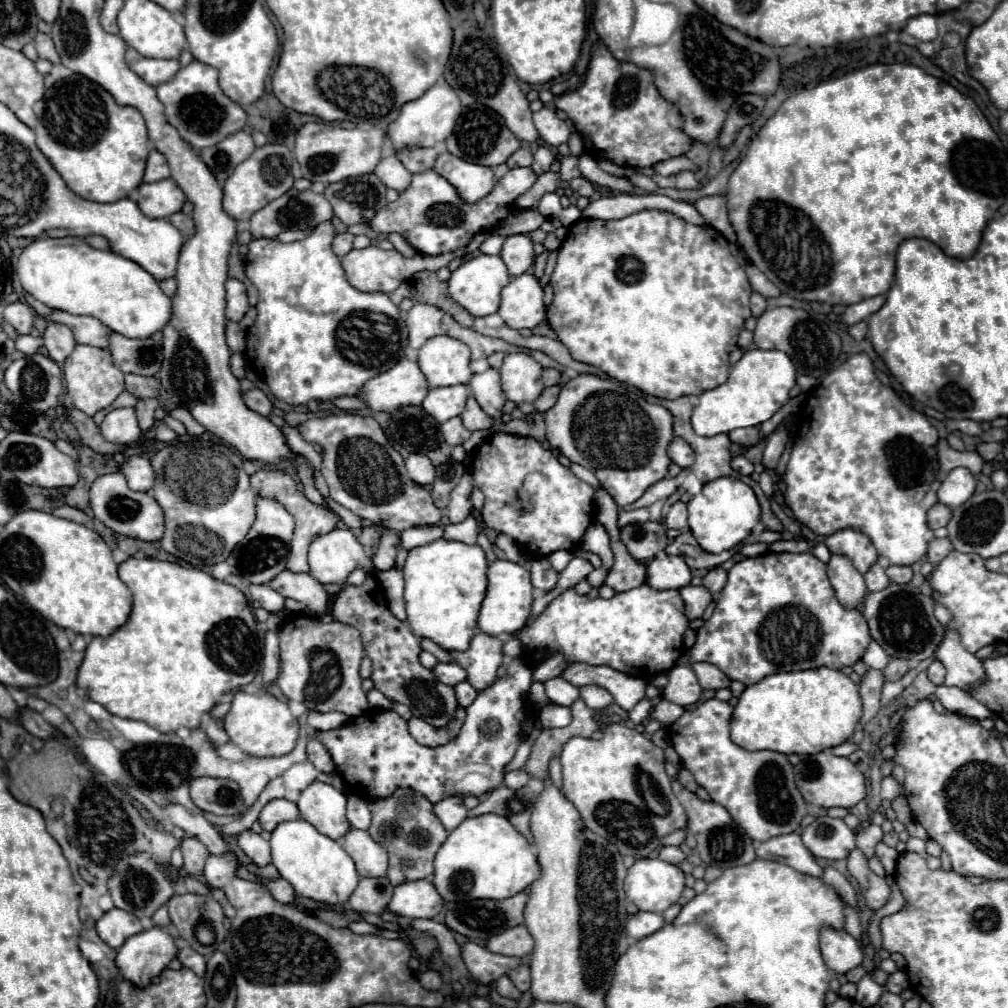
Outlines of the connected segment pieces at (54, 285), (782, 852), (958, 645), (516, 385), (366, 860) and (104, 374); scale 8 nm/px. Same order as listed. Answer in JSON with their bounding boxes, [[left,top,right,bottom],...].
[[18,238,172,338],[756,832,822,876],[932,594,984,692],[500,354,544,402],[342,828,388,876],[64,344,124,416]]

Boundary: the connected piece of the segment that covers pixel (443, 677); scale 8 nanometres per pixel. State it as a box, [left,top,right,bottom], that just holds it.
[432,662,466,686]

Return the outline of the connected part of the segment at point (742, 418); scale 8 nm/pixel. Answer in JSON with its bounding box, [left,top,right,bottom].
[692,350,796,436]

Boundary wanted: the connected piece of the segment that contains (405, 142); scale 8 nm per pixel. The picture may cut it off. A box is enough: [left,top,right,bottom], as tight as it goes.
[388,84,462,150]

